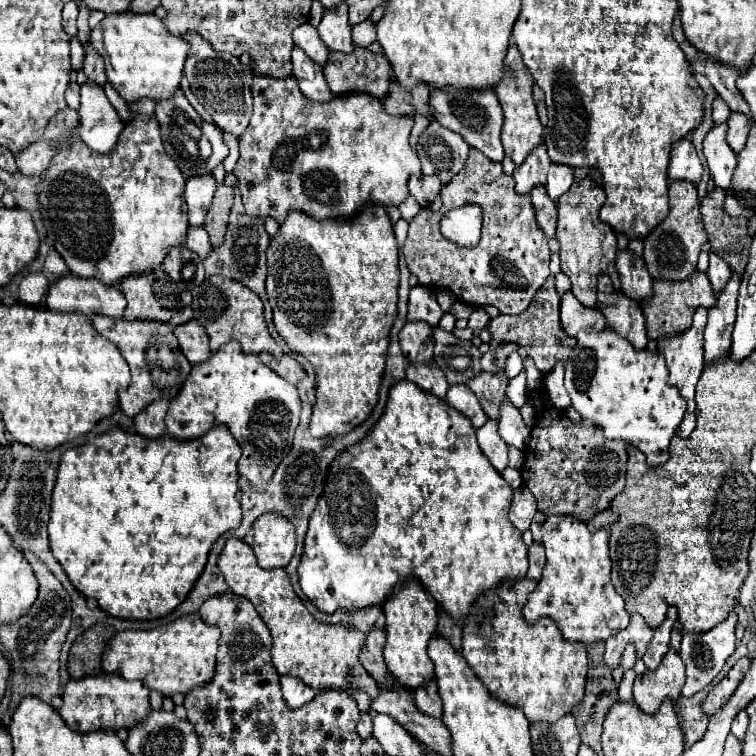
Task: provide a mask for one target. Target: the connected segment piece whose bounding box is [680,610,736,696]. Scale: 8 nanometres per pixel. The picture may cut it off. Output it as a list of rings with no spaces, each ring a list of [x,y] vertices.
[[[732,610],[730,616],[722,624],[718,624],[716,628],[704,632],[704,634],[686,634],[682,638],[680,658],[686,664],[686,684],[682,688],[682,696],[694,696],[696,692],[704,690],[718,676],[718,672],[724,668],[726,660],[736,650],[734,628],[736,628],[736,610]]]

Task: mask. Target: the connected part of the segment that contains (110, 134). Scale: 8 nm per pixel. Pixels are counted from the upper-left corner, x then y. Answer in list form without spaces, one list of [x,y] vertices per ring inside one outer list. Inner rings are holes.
[[[86,82],[80,88],[78,114],[78,136],[82,138],[82,142],[98,154],[110,154],[118,144],[118,138],[124,130],[124,122],[120,120],[118,112],[108,102],[100,86],[92,86],[90,82]]]

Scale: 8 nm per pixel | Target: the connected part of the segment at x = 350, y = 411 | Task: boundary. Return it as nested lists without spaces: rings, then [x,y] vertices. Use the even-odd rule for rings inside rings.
[[[366,206],[354,220],[314,220],[304,212],[290,212],[268,248],[266,292],[274,312],[276,332],[292,352],[306,356],[316,370],[316,406],[310,434],[336,438],[360,426],[378,402],[390,328],[398,314],[398,244],[390,218],[382,206]]]

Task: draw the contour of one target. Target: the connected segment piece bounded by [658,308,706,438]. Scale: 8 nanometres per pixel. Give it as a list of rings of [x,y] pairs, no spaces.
[[[700,308],[694,314],[694,322],[692,322],[692,328],[690,330],[682,332],[678,336],[672,336],[672,338],[658,340],[658,350],[664,354],[666,366],[668,366],[668,372],[670,372],[668,382],[680,390],[680,396],[686,400],[688,410],[692,410],[692,422],[682,422],[680,424],[678,434],[682,438],[688,438],[690,432],[696,426],[696,418],[694,418],[694,388],[696,388],[696,382],[698,382],[698,378],[700,378],[700,374],[704,370],[704,348],[702,348],[702,344],[704,344],[704,336],[702,336],[704,334],[704,328],[706,328],[706,310]]]

